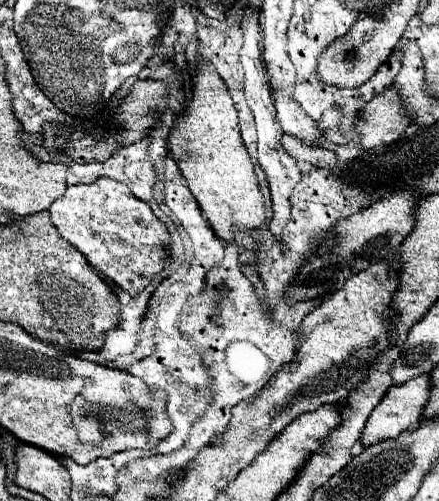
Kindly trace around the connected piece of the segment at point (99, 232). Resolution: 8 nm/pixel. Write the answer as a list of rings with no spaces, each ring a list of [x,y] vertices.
[[[98,179],[88,185],[72,185],[48,211],[58,233],[108,281],[120,285],[130,295],[138,295],[150,279],[166,267],[164,245],[170,241],[170,235],[164,223],[158,221],[144,201],[136,199],[130,189],[118,181]]]

